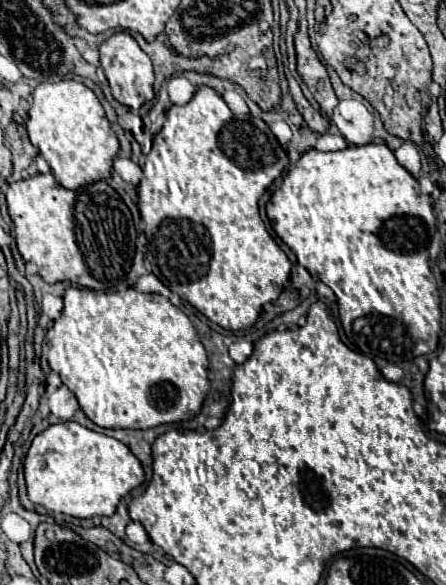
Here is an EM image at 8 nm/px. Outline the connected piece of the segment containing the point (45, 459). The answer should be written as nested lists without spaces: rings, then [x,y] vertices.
[[[77,422],[53,424],[39,432],[23,466],[29,500],[75,518],[113,516],[119,500],[145,480],[139,460],[123,442],[87,430]]]

